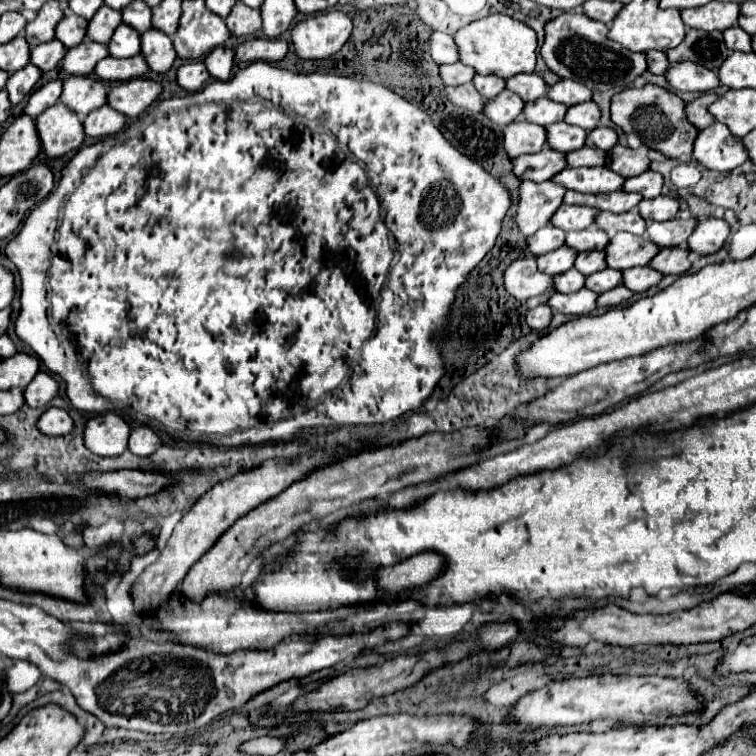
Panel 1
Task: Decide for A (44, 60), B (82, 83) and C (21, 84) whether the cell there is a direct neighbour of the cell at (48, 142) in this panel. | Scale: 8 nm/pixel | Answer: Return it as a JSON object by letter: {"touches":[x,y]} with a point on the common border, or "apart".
{"A":"apart","B":{"touches":[70,109]},"C":"apart"}

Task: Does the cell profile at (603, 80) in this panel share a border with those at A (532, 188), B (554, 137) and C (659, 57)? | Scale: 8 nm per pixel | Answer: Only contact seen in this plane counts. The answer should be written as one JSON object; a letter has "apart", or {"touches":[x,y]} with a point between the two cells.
{"A":"apart","B":"apart","C":{"touches":[646,61]}}

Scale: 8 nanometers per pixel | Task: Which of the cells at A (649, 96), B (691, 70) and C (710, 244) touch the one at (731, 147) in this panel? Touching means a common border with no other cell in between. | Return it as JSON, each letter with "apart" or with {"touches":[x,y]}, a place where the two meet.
{"A":{"touches":[693,145]},"B":"apart","C":"apart"}

